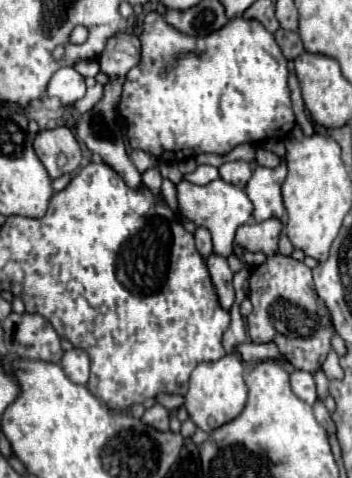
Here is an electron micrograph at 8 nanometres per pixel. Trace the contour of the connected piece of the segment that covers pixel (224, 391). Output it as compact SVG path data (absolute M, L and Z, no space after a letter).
M225 354L217 362L199 364L189 380L189 390L185 394L185 408L197 428L211 432L225 422L231 422L241 414L247 402L247 386L243 380L243 364L239 354Z

